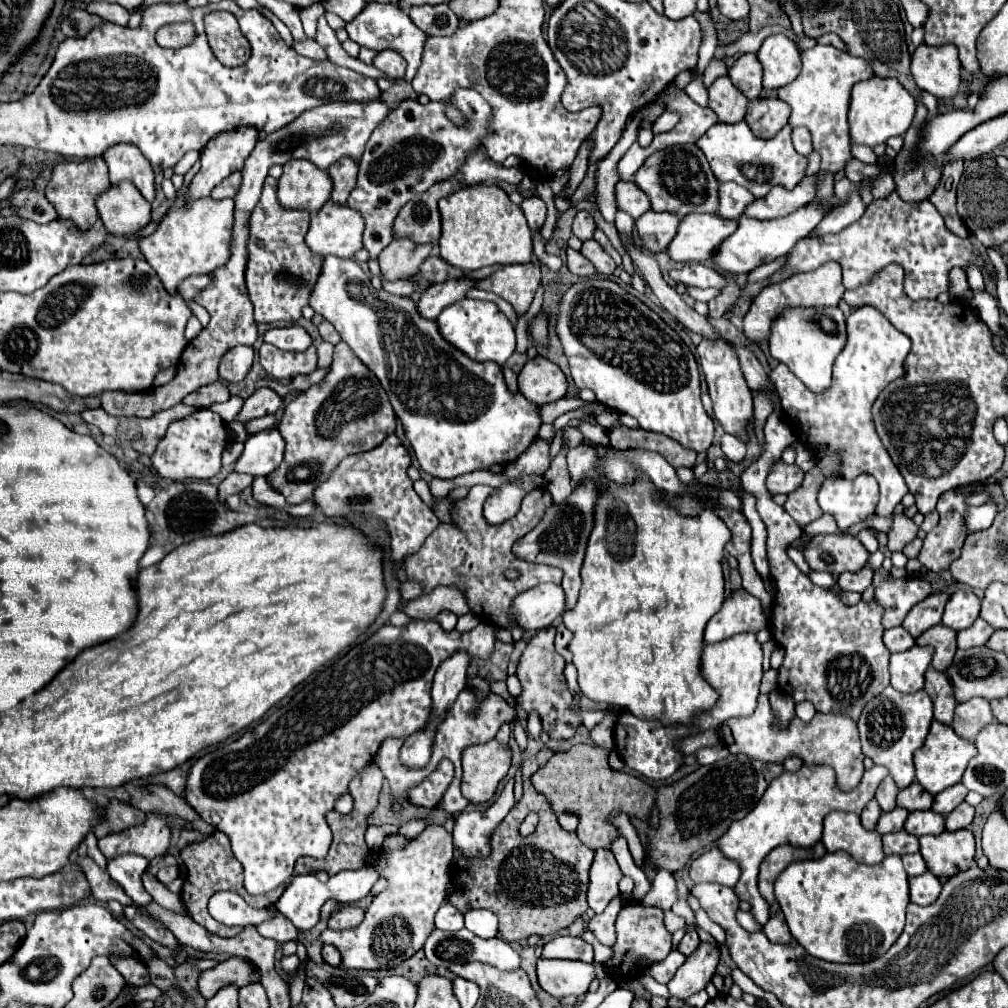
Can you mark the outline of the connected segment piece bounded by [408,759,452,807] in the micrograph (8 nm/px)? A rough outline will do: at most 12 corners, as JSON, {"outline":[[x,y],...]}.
{"outline":[[452,763],[440,767],[412,789],[412,805],[434,807],[452,781]]}

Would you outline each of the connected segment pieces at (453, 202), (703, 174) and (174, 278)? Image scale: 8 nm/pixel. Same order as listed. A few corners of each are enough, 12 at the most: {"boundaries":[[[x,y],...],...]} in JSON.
{"boundaries":[[[498,185],[440,199],[440,257],[528,263],[532,231]],[[692,143],[634,173],[654,211],[716,213],[718,181]],[[234,203],[170,211],[140,249],[166,291],[230,259]]]}

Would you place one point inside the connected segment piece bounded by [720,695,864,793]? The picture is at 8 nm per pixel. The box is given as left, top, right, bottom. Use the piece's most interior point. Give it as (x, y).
(833, 740)

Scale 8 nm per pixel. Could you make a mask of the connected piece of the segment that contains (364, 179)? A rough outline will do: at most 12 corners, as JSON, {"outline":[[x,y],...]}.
{"outline":[[404,99],[372,131],[348,207],[378,257],[416,193],[460,173],[492,107]]}

